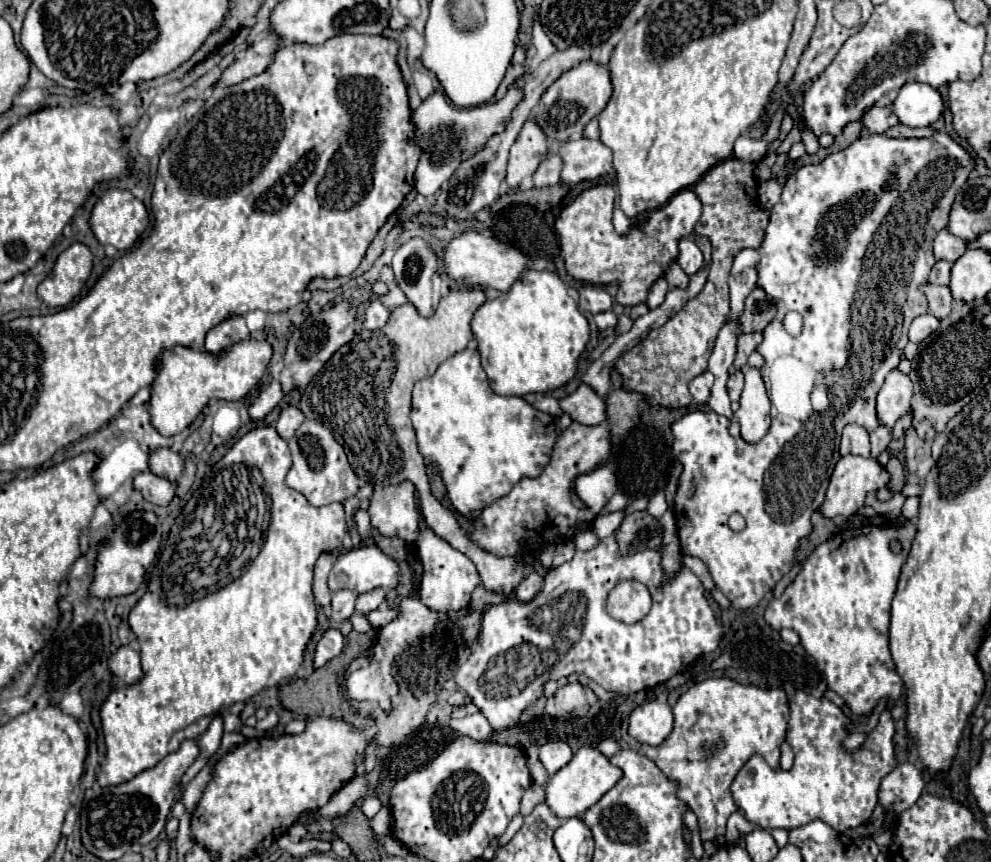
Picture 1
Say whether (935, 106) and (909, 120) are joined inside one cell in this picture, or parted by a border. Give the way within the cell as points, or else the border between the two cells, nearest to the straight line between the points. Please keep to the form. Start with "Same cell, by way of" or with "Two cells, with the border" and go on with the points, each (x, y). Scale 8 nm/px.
Same cell, by way of (921, 116)

